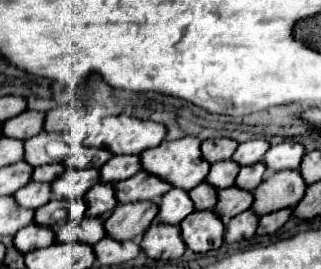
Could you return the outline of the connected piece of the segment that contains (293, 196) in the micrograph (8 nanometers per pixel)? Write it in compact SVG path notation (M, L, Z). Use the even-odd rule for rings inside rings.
M283 170L267 176L253 190L253 208L257 216L265 216L269 212L281 208L295 208L299 200L305 196L305 182L297 170Z

